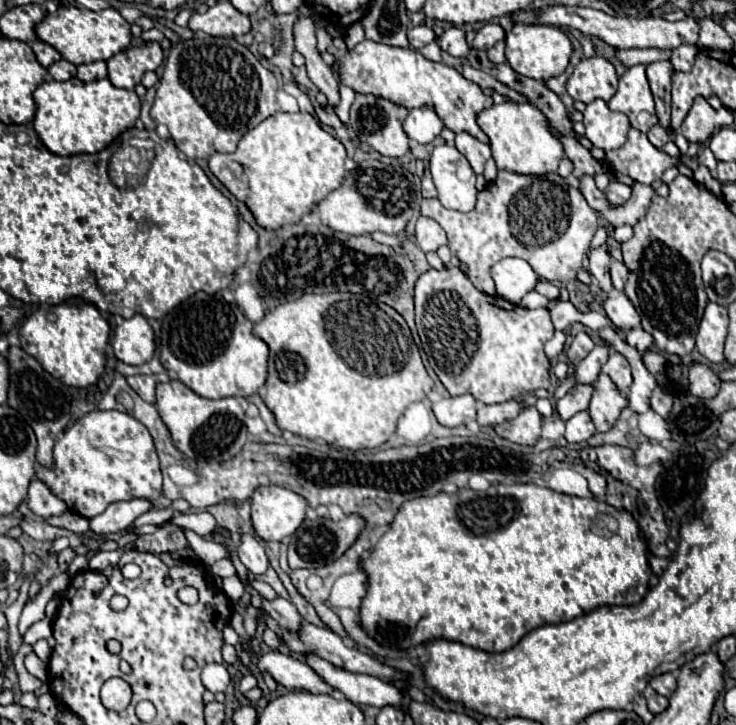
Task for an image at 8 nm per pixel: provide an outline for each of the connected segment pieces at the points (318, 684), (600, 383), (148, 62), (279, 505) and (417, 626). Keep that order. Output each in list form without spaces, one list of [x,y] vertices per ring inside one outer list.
[[[270,651],[260,657],[258,669],[268,671],[276,679],[276,683],[284,685],[286,689],[304,689],[310,693],[332,693],[334,691],[304,661],[294,659],[292,655]]]
[[[600,373],[594,385],[594,395],[588,409],[596,425],[596,431],[610,431],[624,407],[628,407],[626,395],[622,391],[616,391],[616,385],[608,375]]]
[[[144,43],[130,47],[108,59],[108,79],[122,89],[134,89],[146,71],[156,71],[162,65],[164,51],[160,43]]]
[[[262,485],[252,495],[252,525],[264,541],[282,541],[290,537],[304,521],[308,503],[278,485]]]
[[[516,483],[516,485],[492,485],[486,491],[462,489],[454,495],[438,493],[424,499],[410,499],[408,503],[400,505],[394,521],[390,523],[388,531],[380,537],[376,547],[370,551],[370,555],[366,559],[360,559],[360,569],[368,575],[368,591],[360,605],[360,625],[376,643],[390,647],[394,651],[406,651],[410,647],[418,647],[434,639],[448,639],[448,641],[460,641],[464,645],[488,653],[500,653],[514,647],[528,631],[542,627],[544,623],[572,621],[574,617],[580,617],[600,605],[640,603],[648,591],[648,579],[652,575],[646,553],[648,553],[646,541],[642,539],[638,523],[632,519],[632,515],[628,511],[618,511],[600,499],[596,501],[594,497],[590,499],[572,497],[572,495],[552,491],[548,487]]]

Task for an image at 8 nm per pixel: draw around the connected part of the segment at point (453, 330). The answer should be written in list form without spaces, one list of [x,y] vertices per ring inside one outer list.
[[[458,265],[444,267],[442,271],[428,269],[422,273],[416,281],[414,305],[422,347],[428,355],[430,367],[450,395],[472,393],[482,403],[504,403],[520,397],[524,391],[550,387],[550,359],[544,353],[544,343],[552,339],[554,325],[548,309],[524,309],[502,297],[486,295],[472,285]]]

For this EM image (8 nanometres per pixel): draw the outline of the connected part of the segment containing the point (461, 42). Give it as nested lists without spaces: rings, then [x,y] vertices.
[[[448,27],[444,35],[438,39],[438,45],[442,47],[442,51],[454,57],[462,57],[462,59],[466,59],[470,51],[470,45],[466,43],[466,33],[460,27]]]

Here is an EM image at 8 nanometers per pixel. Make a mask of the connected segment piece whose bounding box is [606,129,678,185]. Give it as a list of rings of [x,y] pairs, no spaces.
[[[630,129],[628,141],[620,149],[606,153],[606,163],[638,183],[652,185],[668,167],[676,165],[678,159],[656,149],[644,133]]]

